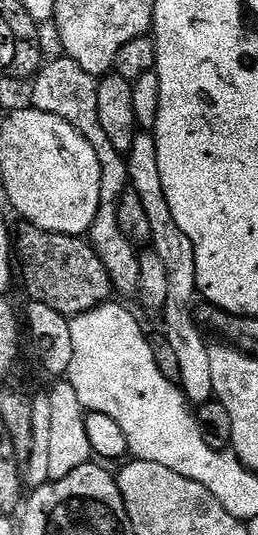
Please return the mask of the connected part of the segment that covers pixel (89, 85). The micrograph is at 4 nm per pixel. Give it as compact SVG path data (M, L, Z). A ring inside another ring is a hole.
M58 56L51 63L44 65L34 75L35 87L31 90L30 105L41 112L49 112L53 116L61 116L73 128L77 128L89 140L89 144L97 152L99 163L103 169L101 176L101 204L95 217L95 222L89 231L89 241L92 248L101 256L107 271L111 273L111 282L116 295L124 294L131 298L140 293L141 268L139 267L140 251L132 242L124 236L117 220L117 208L121 196L129 188L127 177L127 159L109 140L105 128L101 128L101 116L97 112L97 92L99 82L96 75L85 72L81 64L74 62L72 58Z

